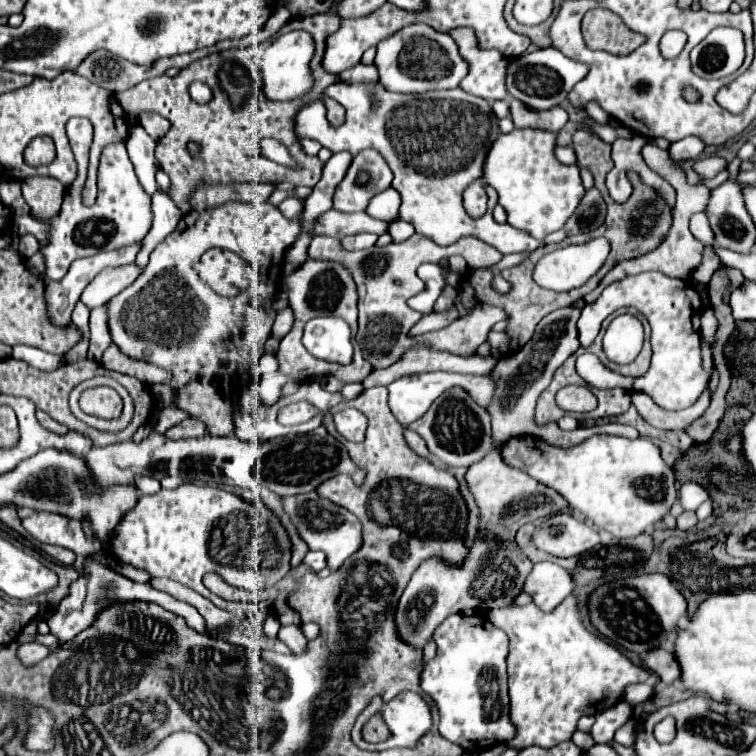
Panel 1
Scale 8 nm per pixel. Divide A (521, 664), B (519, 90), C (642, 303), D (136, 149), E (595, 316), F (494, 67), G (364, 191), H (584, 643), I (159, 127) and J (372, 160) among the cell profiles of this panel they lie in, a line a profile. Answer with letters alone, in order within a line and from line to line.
A H
B
C E
D
F
G J
I

